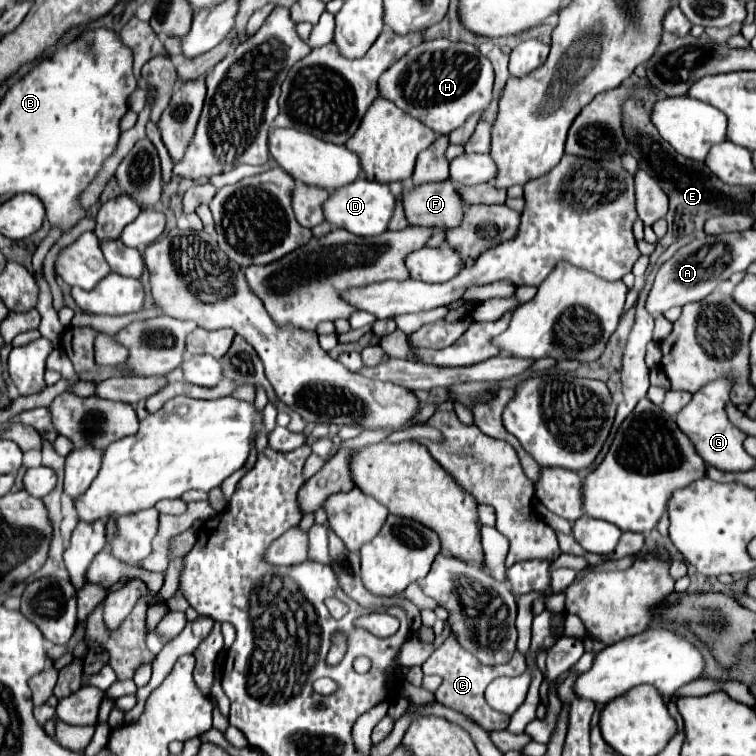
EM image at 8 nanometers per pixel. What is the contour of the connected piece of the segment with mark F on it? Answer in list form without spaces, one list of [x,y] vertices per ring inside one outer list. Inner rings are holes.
[[[452,180],[432,184],[404,184],[402,206],[408,224],[412,226],[440,226],[454,228],[464,216],[466,204],[458,196]]]

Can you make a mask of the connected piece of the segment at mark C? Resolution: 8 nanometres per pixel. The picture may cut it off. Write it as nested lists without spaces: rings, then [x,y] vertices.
[[[450,634],[446,638],[446,642],[436,650],[432,652],[432,656],[422,664],[422,672],[424,674],[438,674],[442,678],[442,684],[440,688],[436,690],[436,700],[448,708],[454,708],[456,712],[462,712],[464,716],[472,718],[474,722],[478,722],[478,726],[486,728],[486,730],[504,730],[509,724],[509,717],[490,708],[486,704],[486,698],[484,698],[484,690],[486,686],[498,678],[498,676],[518,676],[522,674],[522,656],[516,652],[514,658],[504,664],[504,666],[484,666],[480,664],[474,656],[470,656],[470,652],[466,652],[458,640]]]

